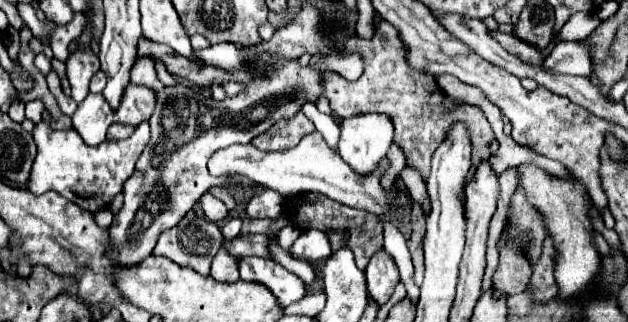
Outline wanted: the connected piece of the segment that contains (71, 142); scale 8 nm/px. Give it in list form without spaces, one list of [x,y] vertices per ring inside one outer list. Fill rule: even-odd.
[[[46,122],[36,124],[32,134],[38,146],[38,156],[34,160],[28,190],[32,194],[44,194],[54,190],[88,212],[98,212],[110,206],[112,198],[122,190],[124,182],[132,176],[134,164],[150,136],[146,122],[134,128],[134,134],[124,140],[104,140],[98,146],[84,144],[80,136],[74,136],[74,128],[52,130]]]

